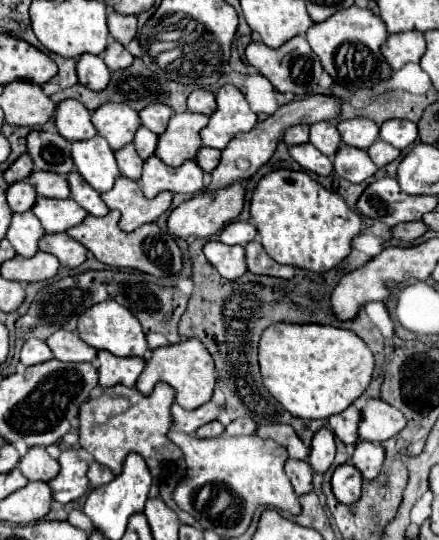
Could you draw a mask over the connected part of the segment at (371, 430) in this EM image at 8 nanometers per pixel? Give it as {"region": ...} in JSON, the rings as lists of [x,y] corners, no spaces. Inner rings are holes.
{"region":[[[369,398],[367,406],[361,412],[359,424],[359,438],[367,442],[385,442],[391,436],[399,434],[407,424],[403,412],[393,408],[383,400]]]}

